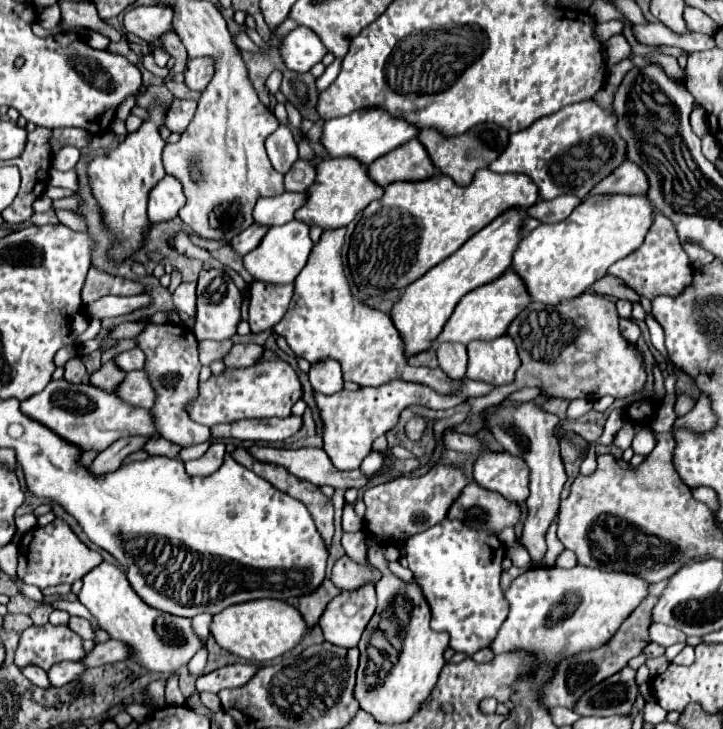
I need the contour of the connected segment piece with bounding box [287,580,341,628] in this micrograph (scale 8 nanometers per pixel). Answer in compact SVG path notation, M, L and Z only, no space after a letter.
M325 580L315 592L311 592L311 594L307 594L307 596L299 596L299 598L289 598L287 602L289 602L293 608L297 608L297 610L301 612L301 616L305 616L305 622L309 624L309 628L313 628L313 626L319 622L319 618L321 618L323 610L327 608L327 604L329 604L339 592L341 592L341 590L335 588L335 584L333 584L331 580Z

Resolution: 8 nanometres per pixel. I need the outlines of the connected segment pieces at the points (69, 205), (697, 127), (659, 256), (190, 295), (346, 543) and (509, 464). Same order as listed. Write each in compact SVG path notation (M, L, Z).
M69 196L61 200L53 200L53 210L75 210L79 204L79 196Z
M693 110L691 114L691 126L693 126L693 132L701 138L707 134L707 120L705 120L705 110Z
M657 214L641 248L637 248L637 252L625 256L617 264L613 264L613 268L609 268L607 274L619 278L625 286L633 288L639 296L653 300L655 296L673 296L673 298L679 296L685 288L689 288L693 284L695 272L689 264L687 254L683 252L683 248L679 244L673 222L667 216Z
M183 282L173 292L173 302L179 312L185 312L189 318L195 318L195 286L197 282Z
M345 532L341 544L343 544L347 556L351 556L351 558L353 558L355 562L359 562L359 564L367 564L367 562L365 562L365 550L363 550L363 538L361 538L361 532L355 532L355 534Z
M465 436L461 452L475 454L475 482L487 490L503 494L507 500L523 504L529 498L529 468L519 456L507 452L481 452L475 436Z

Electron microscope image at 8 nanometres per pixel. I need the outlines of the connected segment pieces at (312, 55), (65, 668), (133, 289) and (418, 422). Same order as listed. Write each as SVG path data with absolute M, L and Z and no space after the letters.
M299 26L283 38L283 46L279 52L289 70L303 74L323 60L327 48L321 44L321 40L311 28Z
M61 662L61 664L55 664L51 670L49 670L49 680L53 686L65 686L73 680L77 680L79 676L83 676L85 672L85 664L79 664L79 662Z
M95 268L89 270L87 280L85 280L85 288L81 290L81 302L89 304L95 302L107 294L113 296L135 296L135 294L143 294L145 286L133 280L125 280L125 278L115 278L109 274L103 274Z
M411 418L407 424L405 424L405 436L409 440L419 440L423 436L423 430L425 430L425 422L423 418Z

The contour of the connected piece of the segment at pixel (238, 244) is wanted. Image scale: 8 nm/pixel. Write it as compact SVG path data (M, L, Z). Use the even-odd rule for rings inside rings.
M251 224L245 232L237 234L237 236L231 240L231 246L233 246L241 256L245 256L247 252L251 252L253 248L259 246L259 242L261 242L261 238L267 234L267 230L269 230L269 226Z

